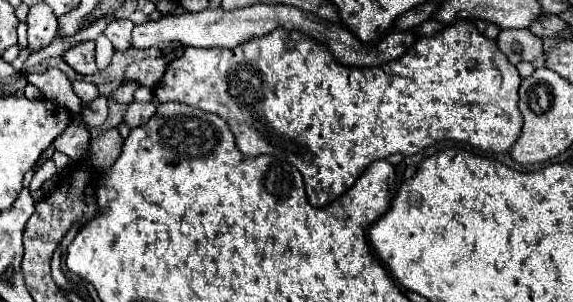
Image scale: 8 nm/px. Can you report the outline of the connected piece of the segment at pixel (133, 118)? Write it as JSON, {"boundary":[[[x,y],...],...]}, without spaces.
{"boundary":[[[131,101],[127,105],[127,111],[125,111],[125,123],[133,129],[133,127],[139,127],[143,123],[147,123],[155,113],[155,103],[139,103],[139,101]]]}

